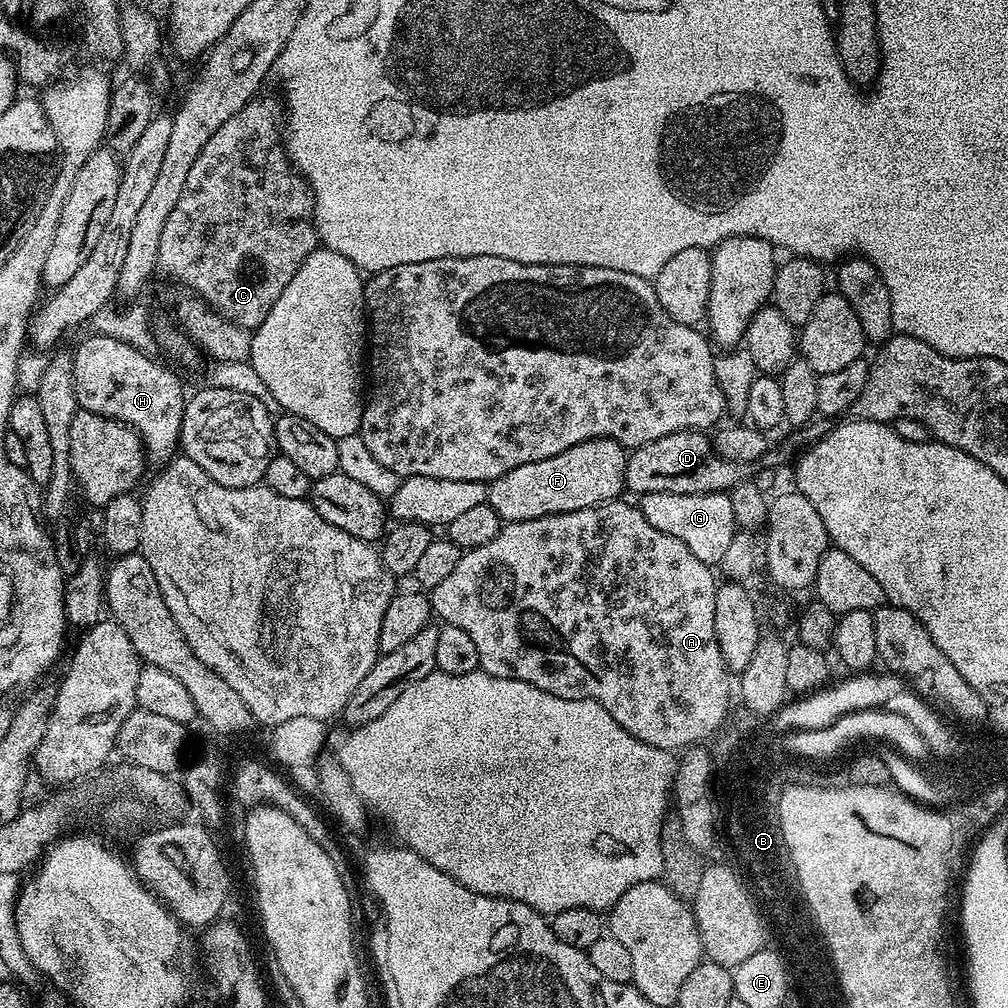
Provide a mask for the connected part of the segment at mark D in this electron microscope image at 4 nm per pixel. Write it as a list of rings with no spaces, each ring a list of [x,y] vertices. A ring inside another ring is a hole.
[[[703,431],[675,432],[666,434],[646,446],[635,449],[629,455],[628,469],[626,470],[625,485],[633,488],[636,494],[646,492],[673,492],[674,494],[698,494],[699,492],[728,492],[735,484],[745,479],[745,465],[734,462],[730,458],[722,458],[715,450],[713,441],[708,440]]]

